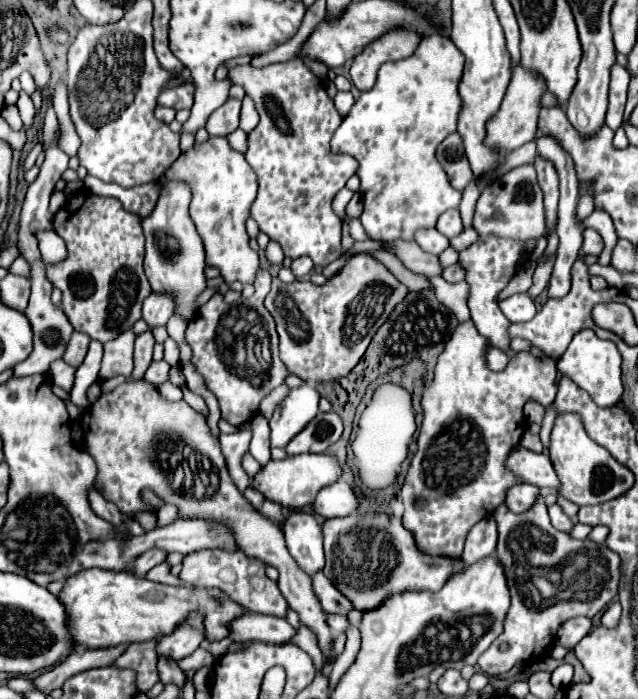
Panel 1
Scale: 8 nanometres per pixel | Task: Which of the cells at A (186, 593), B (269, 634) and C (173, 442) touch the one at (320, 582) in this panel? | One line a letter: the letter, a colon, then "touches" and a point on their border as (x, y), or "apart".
A: apart
B: apart
C: touches (316, 596)

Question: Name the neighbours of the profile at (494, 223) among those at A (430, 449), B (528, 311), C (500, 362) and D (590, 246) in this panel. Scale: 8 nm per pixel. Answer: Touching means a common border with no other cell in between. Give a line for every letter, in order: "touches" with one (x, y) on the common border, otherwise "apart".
A: touches (479, 332)
B: touches (503, 313)
C: touches (499, 348)
D: apart

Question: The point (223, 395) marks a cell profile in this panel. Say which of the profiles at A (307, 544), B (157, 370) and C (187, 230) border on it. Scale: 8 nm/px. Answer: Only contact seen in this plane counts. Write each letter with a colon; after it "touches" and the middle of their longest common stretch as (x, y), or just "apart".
A: apart
B: apart
C: touches (193, 316)

